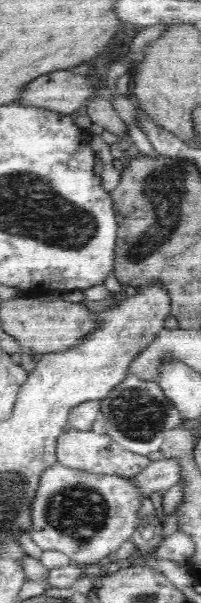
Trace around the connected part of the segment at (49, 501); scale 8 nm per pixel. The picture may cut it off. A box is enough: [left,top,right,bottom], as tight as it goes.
[30,458,182,564]

